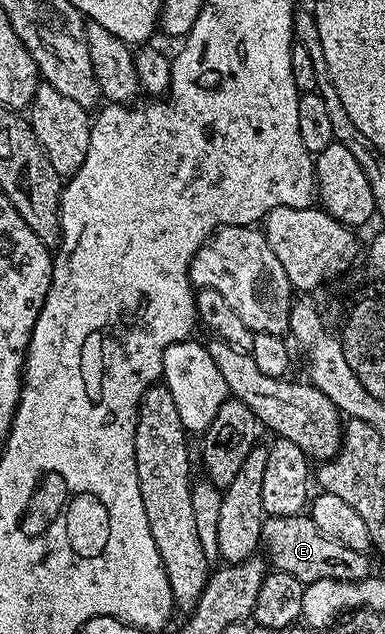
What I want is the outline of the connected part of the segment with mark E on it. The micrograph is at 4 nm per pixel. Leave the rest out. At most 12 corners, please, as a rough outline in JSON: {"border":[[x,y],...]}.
{"border":[[305,513],[262,518],[260,546],[302,585],[358,578],[366,556]]}

